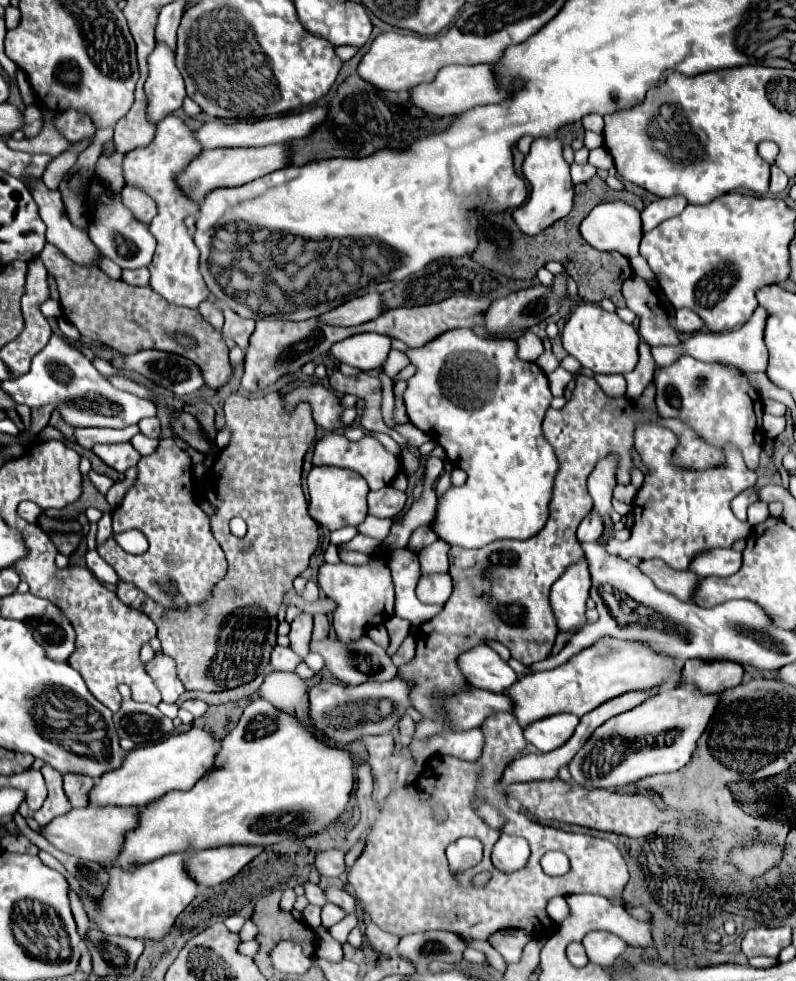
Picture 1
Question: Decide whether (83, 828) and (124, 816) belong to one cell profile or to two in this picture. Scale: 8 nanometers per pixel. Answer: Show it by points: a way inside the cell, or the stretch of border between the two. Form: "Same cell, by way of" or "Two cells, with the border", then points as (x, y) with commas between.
Same cell, by way of (103, 820)

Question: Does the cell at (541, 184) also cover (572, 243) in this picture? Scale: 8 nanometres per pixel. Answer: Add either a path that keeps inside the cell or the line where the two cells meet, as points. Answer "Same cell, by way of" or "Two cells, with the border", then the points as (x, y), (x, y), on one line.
Two cells, with the border (522, 232), (525, 236), (533, 237), (544, 232), (560, 219), (567, 217), (574, 206), (575, 184)

